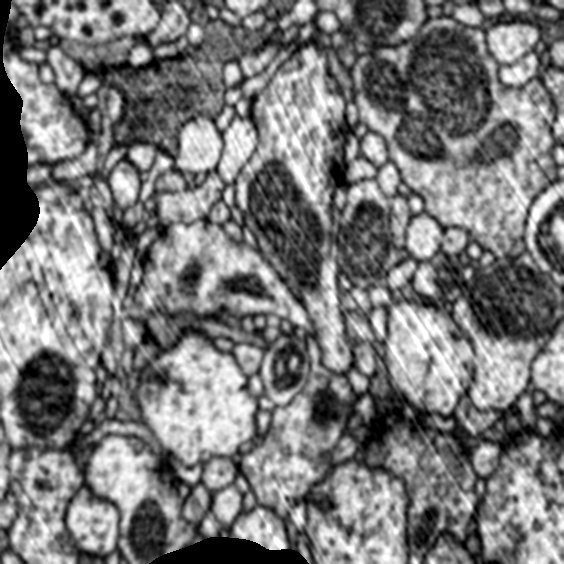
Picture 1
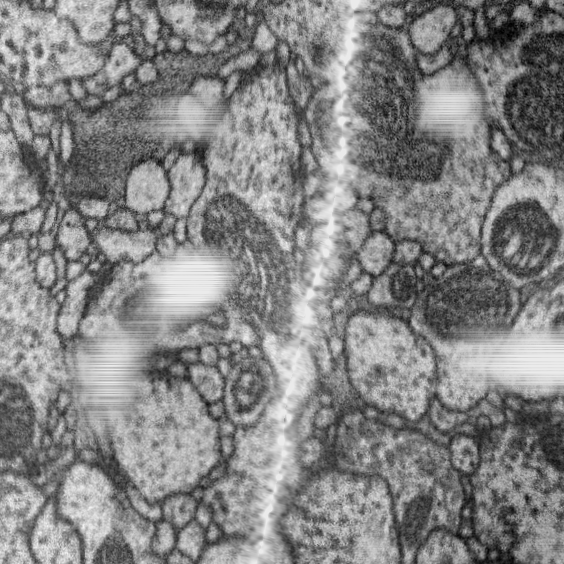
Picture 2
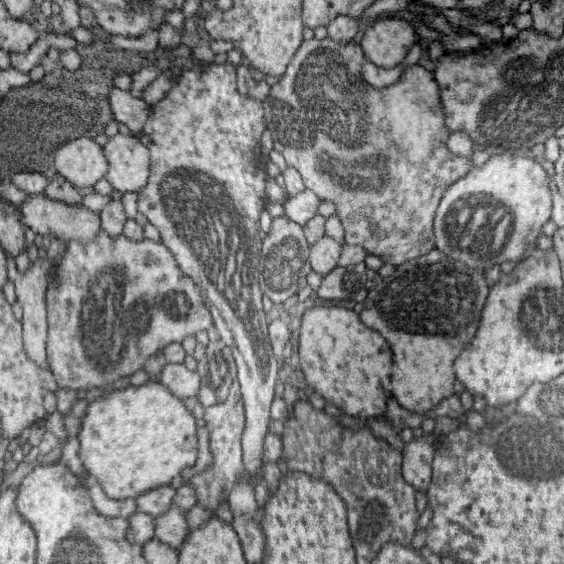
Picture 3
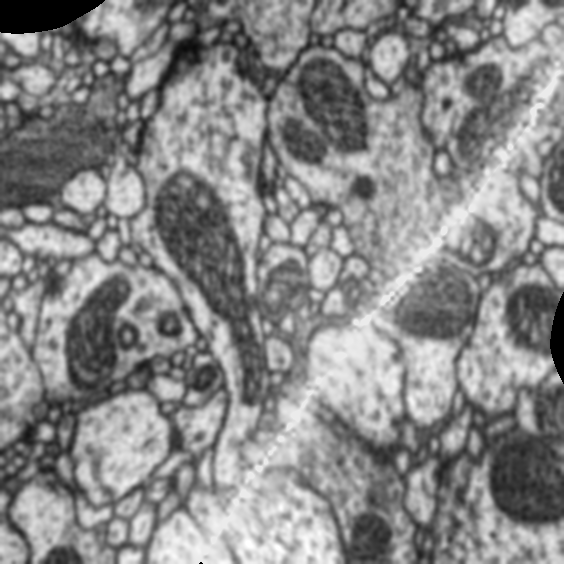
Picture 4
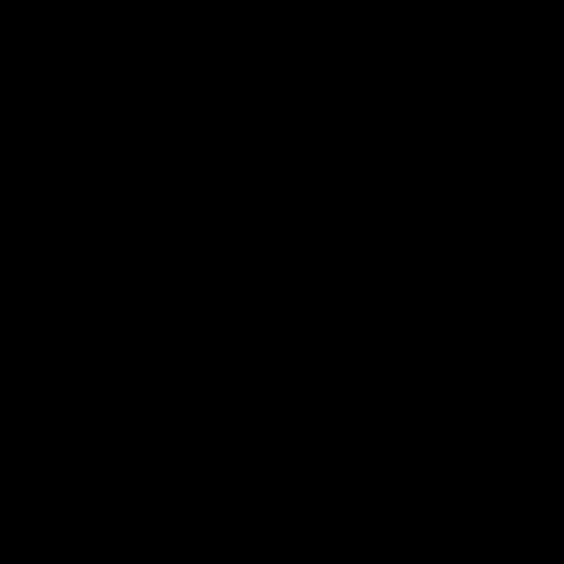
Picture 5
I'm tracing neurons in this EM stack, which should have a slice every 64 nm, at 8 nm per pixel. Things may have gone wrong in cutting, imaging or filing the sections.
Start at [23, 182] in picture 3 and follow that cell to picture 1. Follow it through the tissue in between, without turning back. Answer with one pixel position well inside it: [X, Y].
[142, 156]

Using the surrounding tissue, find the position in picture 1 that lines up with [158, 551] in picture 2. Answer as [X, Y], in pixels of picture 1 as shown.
[196, 515]

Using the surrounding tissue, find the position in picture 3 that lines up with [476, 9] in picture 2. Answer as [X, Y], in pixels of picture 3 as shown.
[449, 25]

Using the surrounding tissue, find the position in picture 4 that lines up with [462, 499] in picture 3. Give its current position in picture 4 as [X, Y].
[460, 533]

